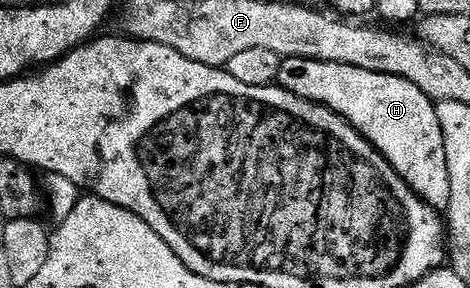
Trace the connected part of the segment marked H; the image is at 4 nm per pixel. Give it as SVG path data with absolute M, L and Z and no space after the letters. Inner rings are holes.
M286 57L282 60L277 76L280 88L296 97L313 101L339 115L354 131L368 141L391 163L391 167L411 187L411 191L423 203L438 211L448 210L451 203L451 175L447 175L447 147L443 143L443 127L439 127L437 106L415 83L399 79L395 75L383 75L375 71L363 71L363 67L351 67L343 63L331 63L319 59Z

